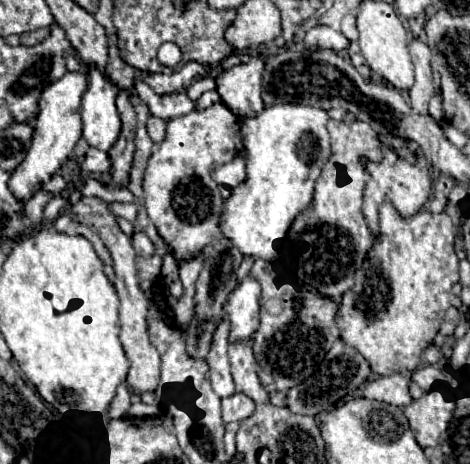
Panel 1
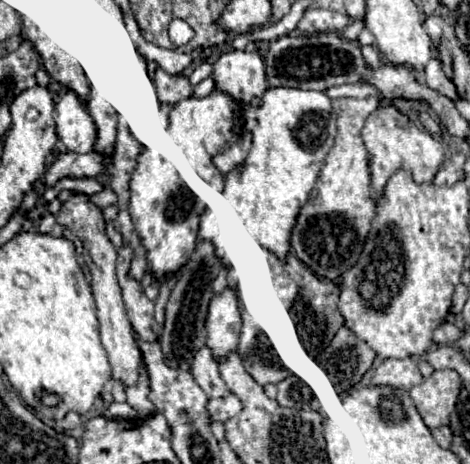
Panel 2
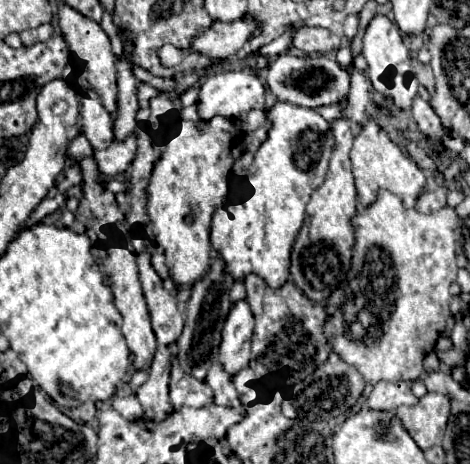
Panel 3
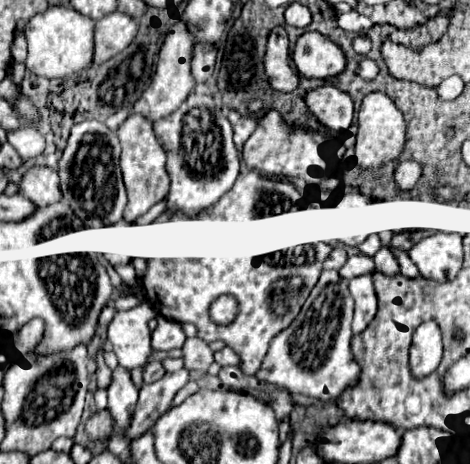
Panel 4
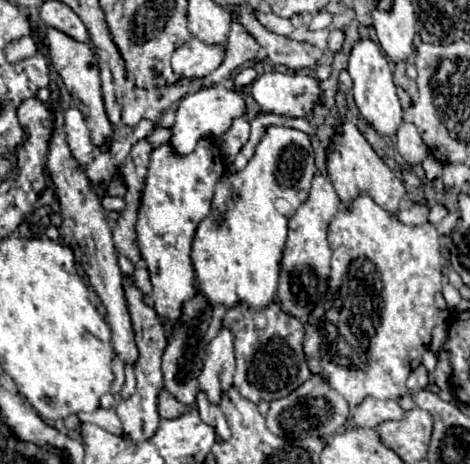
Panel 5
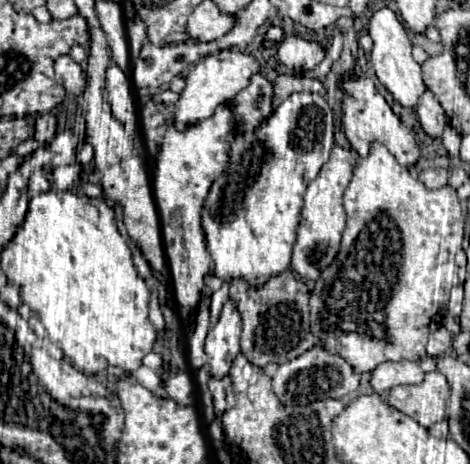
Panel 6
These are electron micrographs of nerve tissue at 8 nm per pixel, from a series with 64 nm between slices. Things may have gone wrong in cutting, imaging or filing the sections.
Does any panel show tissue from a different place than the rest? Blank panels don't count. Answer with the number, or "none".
4

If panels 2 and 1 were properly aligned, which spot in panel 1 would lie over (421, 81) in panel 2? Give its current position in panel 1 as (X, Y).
(407, 110)

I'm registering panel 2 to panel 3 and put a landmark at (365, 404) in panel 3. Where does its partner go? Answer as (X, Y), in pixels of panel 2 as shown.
(372, 385)

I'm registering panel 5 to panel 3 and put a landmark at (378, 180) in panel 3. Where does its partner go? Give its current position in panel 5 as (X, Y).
(362, 194)

